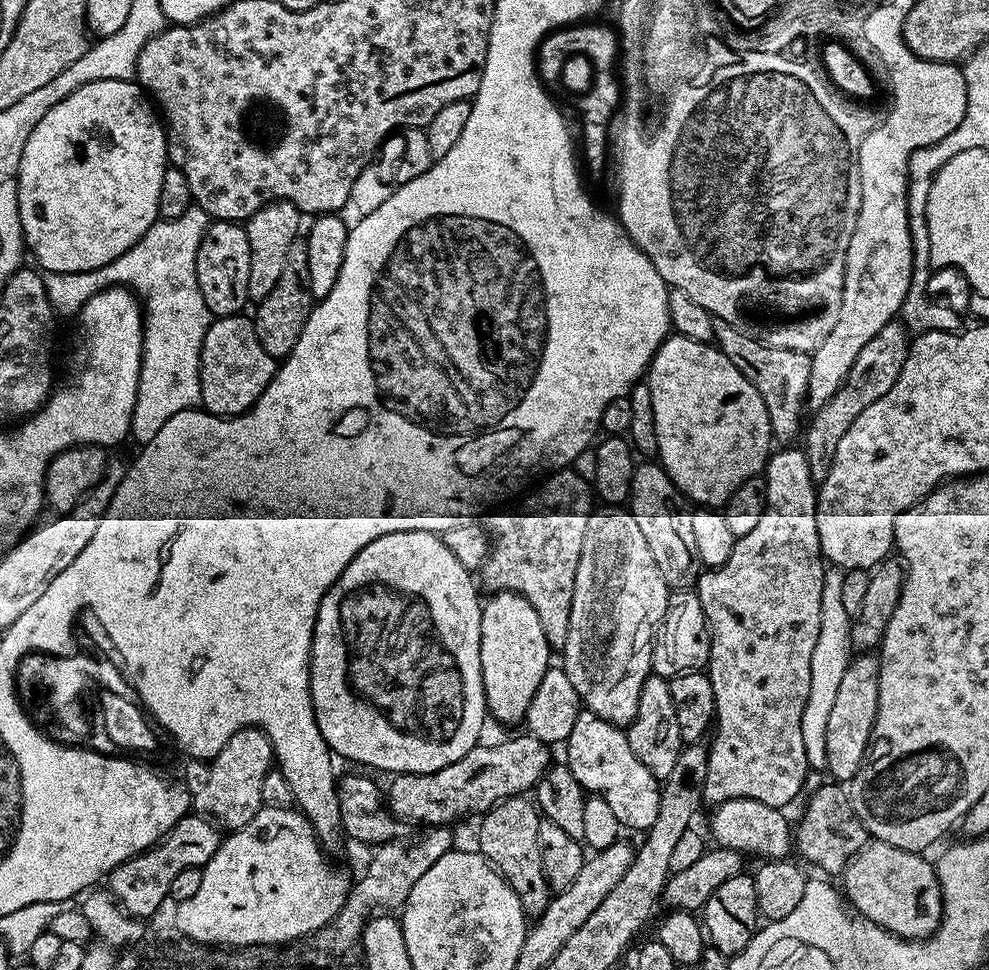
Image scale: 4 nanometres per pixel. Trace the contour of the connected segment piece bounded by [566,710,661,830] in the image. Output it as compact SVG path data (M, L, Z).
M581 710L578 714L578 722L574 722L574 730L570 730L570 738L566 742L568 757L566 763L568 769L578 778L578 782L584 787L585 793L606 798L606 803L614 810L618 822L625 828L640 828L646 830L654 826L654 818L658 818L658 802L660 801L661 781L657 780L638 758L634 758L634 750L630 750L628 733L623 727L606 722L598 718L598 714L587 710Z

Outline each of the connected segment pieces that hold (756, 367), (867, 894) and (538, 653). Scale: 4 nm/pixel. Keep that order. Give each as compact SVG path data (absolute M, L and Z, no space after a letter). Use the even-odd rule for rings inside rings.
M713 319L712 335L715 347L742 370L744 377L758 390L762 402L766 406L768 421L772 427L773 437L780 442L788 442L792 435L799 433L802 428L800 415L806 412L806 401L808 398L808 383L810 382L811 355L798 350L782 350L778 346L766 346L759 339L751 340L753 337L747 332L741 332L739 328L732 327L725 320Z
M869 839L843 868L842 892L847 903L863 919L895 936L904 940L925 940L940 925L944 899L933 861L924 859L928 858L919 852L898 850L898 846Z
M497 592L483 601L480 609L480 661L484 707L491 719L493 716L500 724L519 725L523 721L530 706L530 698L534 698L534 690L538 690L538 682L542 682L542 674L546 674L550 666L548 655L550 649L546 634L542 634L542 622L538 622L538 614L534 611L534 606L526 602L526 598L513 592Z

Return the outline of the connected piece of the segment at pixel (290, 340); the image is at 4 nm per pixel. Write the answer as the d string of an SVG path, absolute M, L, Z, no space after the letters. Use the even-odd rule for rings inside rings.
M297 238L286 254L286 266L282 266L282 274L278 277L274 290L270 290L270 294L266 294L266 298L262 298L255 305L254 323L258 342L262 342L262 350L277 358L288 356L290 350L294 350L294 342L298 342L302 326L306 326L306 318L310 318L313 307L308 246L303 239Z

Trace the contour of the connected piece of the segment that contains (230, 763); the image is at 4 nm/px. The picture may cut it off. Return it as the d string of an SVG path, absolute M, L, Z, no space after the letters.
M243 728L222 746L217 756L212 757L208 768L208 781L204 784L204 792L208 795L207 815L214 818L217 825L228 830L246 826L254 814L264 804L262 798L262 778L273 771L274 757L272 743L263 728Z

